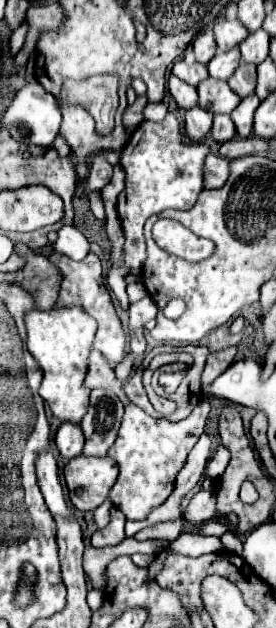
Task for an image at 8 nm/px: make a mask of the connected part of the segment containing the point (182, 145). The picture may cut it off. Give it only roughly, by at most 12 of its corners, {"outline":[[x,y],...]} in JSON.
{"outline":[[173,112],[145,120],[121,152],[121,266],[143,268],[143,224],[189,210],[209,148]]}

